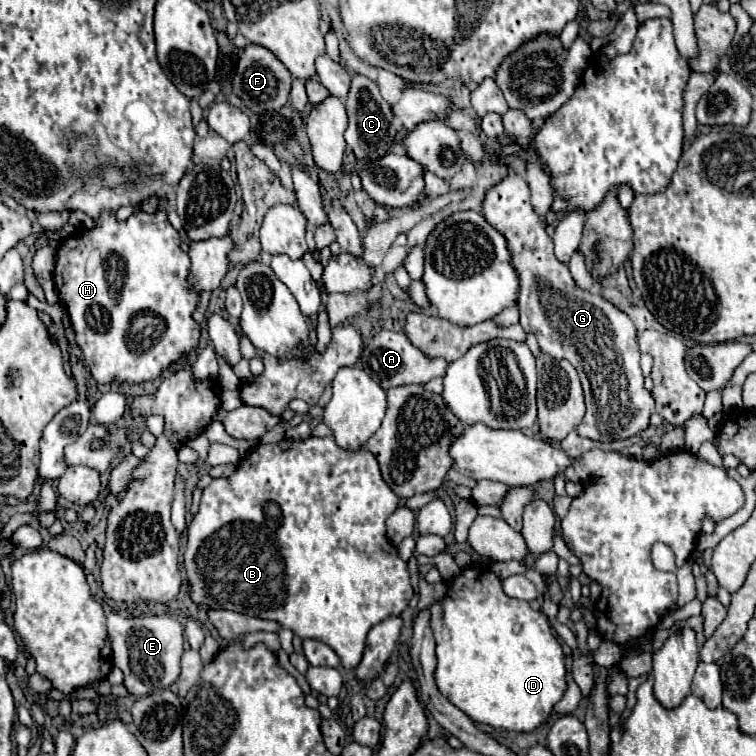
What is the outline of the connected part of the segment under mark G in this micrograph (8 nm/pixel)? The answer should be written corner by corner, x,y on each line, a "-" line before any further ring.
511,173
489,189
483,203
483,217
505,235
513,253
513,267
521,279
517,297
521,327
527,333
535,333
543,353
555,359
567,359
577,369
587,405
587,413
577,427
581,437
601,443
635,437
651,425
649,419
655,413
655,399
643,387
633,321
603,297
575,285
569,267
557,261
553,241
531,209
529,195
525,179

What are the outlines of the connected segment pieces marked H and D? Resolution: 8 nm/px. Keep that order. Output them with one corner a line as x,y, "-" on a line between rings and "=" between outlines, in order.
157,197
155,213
137,209
129,219
117,221
115,213
105,211
95,219
93,229
83,229
61,241
57,247
55,281
61,303
73,321
85,365
97,383
133,385
153,381
187,353
195,351
201,325
193,319
193,311
201,303
201,291
189,287
189,277
191,259
181,251
181,237
167,219
167,201
163,197
=
463,569
449,583
449,591
441,603
431,607
431,627
437,641
437,687
443,697
475,723
505,731
535,731
549,719
555,703
561,701
567,691
563,649
547,617
541,611
533,611
527,601
507,597
501,589
501,581
491,571

